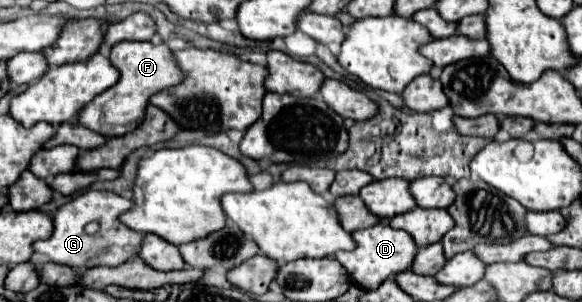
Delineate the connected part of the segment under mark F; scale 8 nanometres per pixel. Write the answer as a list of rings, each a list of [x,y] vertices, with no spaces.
[[[120,41],[110,51],[110,63],[118,69],[120,79],[116,85],[94,97],[80,113],[78,123],[86,129],[100,133],[104,137],[114,137],[122,133],[130,133],[138,121],[142,121],[142,109],[146,109],[150,95],[168,89],[182,81],[182,71],[174,65],[172,51],[166,45],[152,45],[150,41]]]

